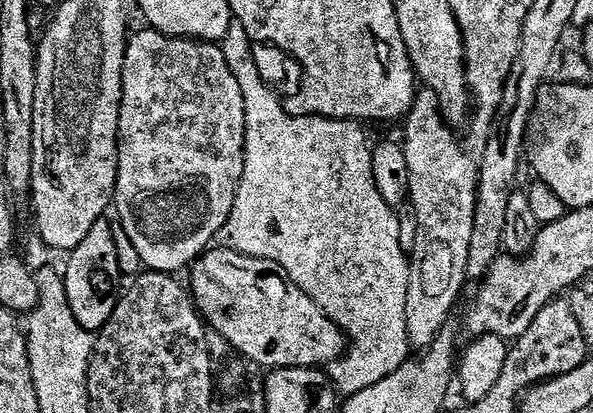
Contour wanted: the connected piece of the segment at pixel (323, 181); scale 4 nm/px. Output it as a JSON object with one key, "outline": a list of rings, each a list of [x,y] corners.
{"outline":[[[236,19],[231,23],[225,40],[220,42],[223,55],[227,59],[227,67],[231,67],[231,75],[239,83],[239,91],[243,91],[245,104],[245,162],[243,163],[243,179],[239,183],[239,191],[235,195],[235,207],[231,207],[231,215],[227,215],[227,223],[217,233],[217,241],[222,249],[233,249],[255,259],[267,259],[279,263],[283,271],[287,271],[290,279],[329,316],[345,334],[347,338],[347,352],[328,366],[327,372],[337,387],[338,394],[348,395],[358,393],[367,387],[375,387],[387,375],[399,371],[411,357],[409,344],[409,320],[407,319],[407,291],[409,290],[409,263],[410,254],[405,253],[399,243],[399,219],[397,210],[392,205],[383,203],[383,195],[379,195],[379,187],[375,187],[375,175],[371,171],[373,150],[371,141],[365,138],[360,124],[352,119],[334,119],[332,117],[318,117],[304,115],[305,117],[292,117],[281,106],[282,98],[272,88],[269,88],[259,75],[259,67],[255,67],[253,58],[254,42],[250,41],[243,23]]]}

